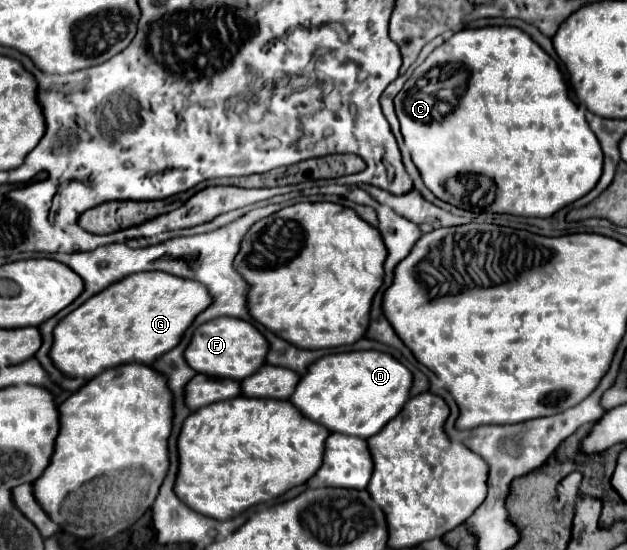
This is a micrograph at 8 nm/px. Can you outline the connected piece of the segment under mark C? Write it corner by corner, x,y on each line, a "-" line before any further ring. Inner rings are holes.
481,27
481,29
457,31
451,39
447,39
443,45
431,51
431,55
413,71
409,81
403,85
401,93
397,93
395,97
395,111
401,123
405,145
427,189
437,199
447,201
455,207
473,211
473,213
485,211
485,213
509,213
509,215
521,215
521,217
551,217
565,205
589,193
601,177
603,153
601,153
599,141
597,137
593,137
593,131
589,129
589,123
585,121
585,115
579,113
577,105
567,97
567,87
557,69
557,63
527,33
523,33
517,27

